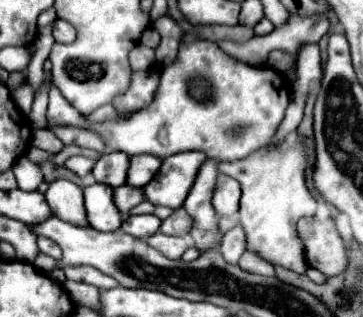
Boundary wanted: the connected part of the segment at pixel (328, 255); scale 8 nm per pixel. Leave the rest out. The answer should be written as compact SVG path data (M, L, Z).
M300 219L298 231L306 243L306 261L324 275L338 275L346 269L344 241L332 219Z

